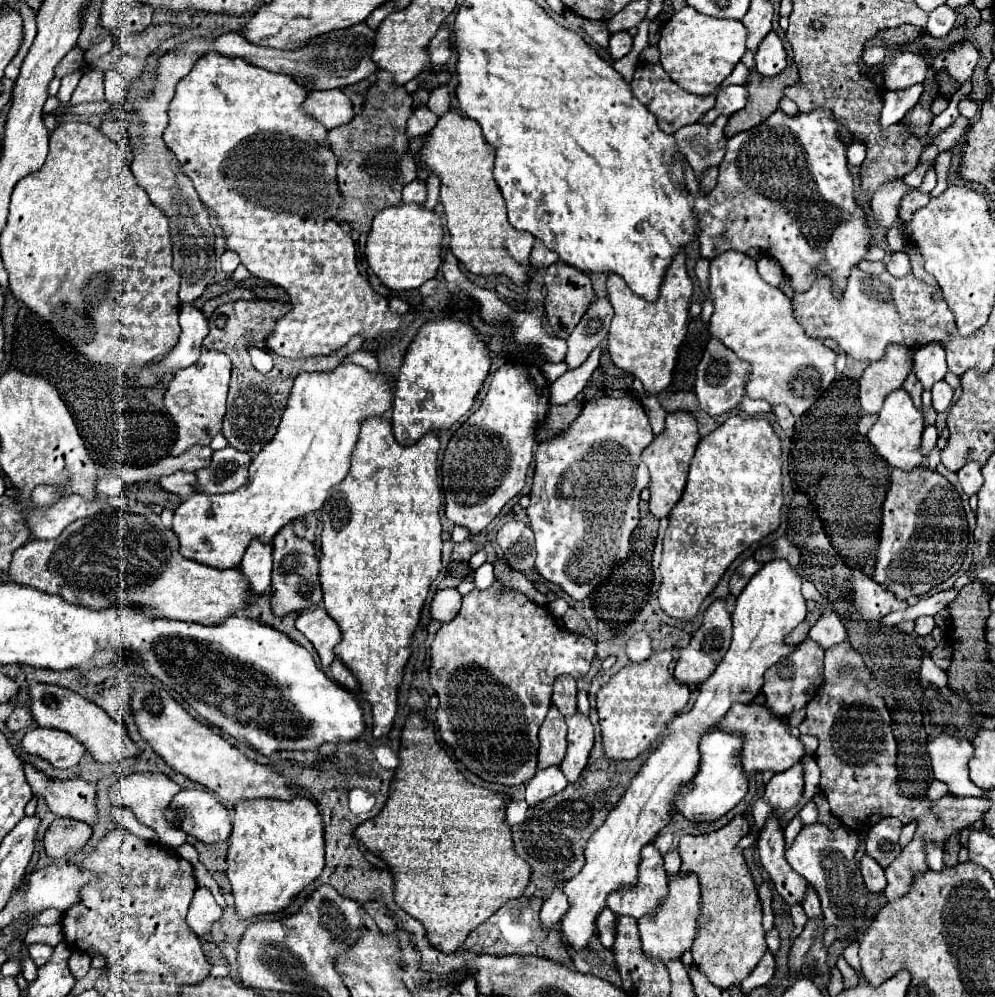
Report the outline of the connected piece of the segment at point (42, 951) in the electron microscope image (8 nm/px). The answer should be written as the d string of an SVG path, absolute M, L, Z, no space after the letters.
M31 944L29 946L29 956L33 958L33 962L41 968L53 954L53 946L49 944Z

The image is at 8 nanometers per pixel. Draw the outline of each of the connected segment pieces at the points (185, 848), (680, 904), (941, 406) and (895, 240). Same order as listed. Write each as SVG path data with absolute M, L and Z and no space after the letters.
M181 844L181 846L177 846L177 854L181 854L181 858L185 858L185 860L191 862L191 864L197 864L197 862L199 862L197 850L195 850L191 844Z
M693 874L673 876L669 880L669 896L657 908L655 918L641 918L641 922L639 922L645 956L659 960L663 964L667 964L669 960L679 960L691 948L691 944L701 928L699 918L701 918L701 890L699 890L697 876L693 876Z
M939 380L939 382L933 384L931 392L933 392L933 408L935 408L935 412L949 410L949 406L953 402L953 388L945 380Z
M897 216L897 220L893 222L893 226L889 228L887 232L887 242L889 242L889 248L895 252L895 250L903 250L905 246L905 232L903 232L903 220Z

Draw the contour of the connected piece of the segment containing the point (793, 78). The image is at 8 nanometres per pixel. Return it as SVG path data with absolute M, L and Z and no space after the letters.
M791 52L787 58L787 68L783 72L779 72L773 78L761 78L757 80L755 70L749 76L747 82L747 106L739 112L735 112L733 116L729 116L729 122L725 126L725 136L731 138L743 130L749 130L753 126L757 126L759 122L763 122L765 118L769 118L769 114L773 114L779 108L779 100L783 98L783 90L791 84L795 84L799 78L797 66L791 59Z

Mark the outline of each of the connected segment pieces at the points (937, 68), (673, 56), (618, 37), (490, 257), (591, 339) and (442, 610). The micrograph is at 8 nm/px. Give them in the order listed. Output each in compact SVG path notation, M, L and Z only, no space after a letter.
M965 40L965 42L959 42L951 50L939 52L933 58L931 68L933 72L947 72L955 82L967 82L971 80L977 60L979 60L979 50L975 48L973 42Z
M685 6L663 24L663 34L659 40L661 64L673 82L689 92L703 96L713 94L745 54L745 40L747 30L739 20L717 20L713 16L699 14L691 6Z
M617 32L609 40L609 54L613 60L619 60L625 54L629 54L631 48L633 48L633 38L627 32Z
M447 112L429 132L421 160L441 178L441 204L445 206L451 252L465 270L479 276L507 276L513 284L529 284L533 234L513 230L507 222L507 208L497 182L493 180L493 146L483 138L481 126L457 112Z
M601 298L593 306L589 306L581 322L575 326L575 330L567 338L569 350L565 356L565 364L569 370L579 368L587 360L591 350L597 348L607 338L611 318L613 318L613 308L609 300Z
M443 588L437 592L437 596L431 602L431 618L439 622L451 620L461 610L461 594L457 588Z

